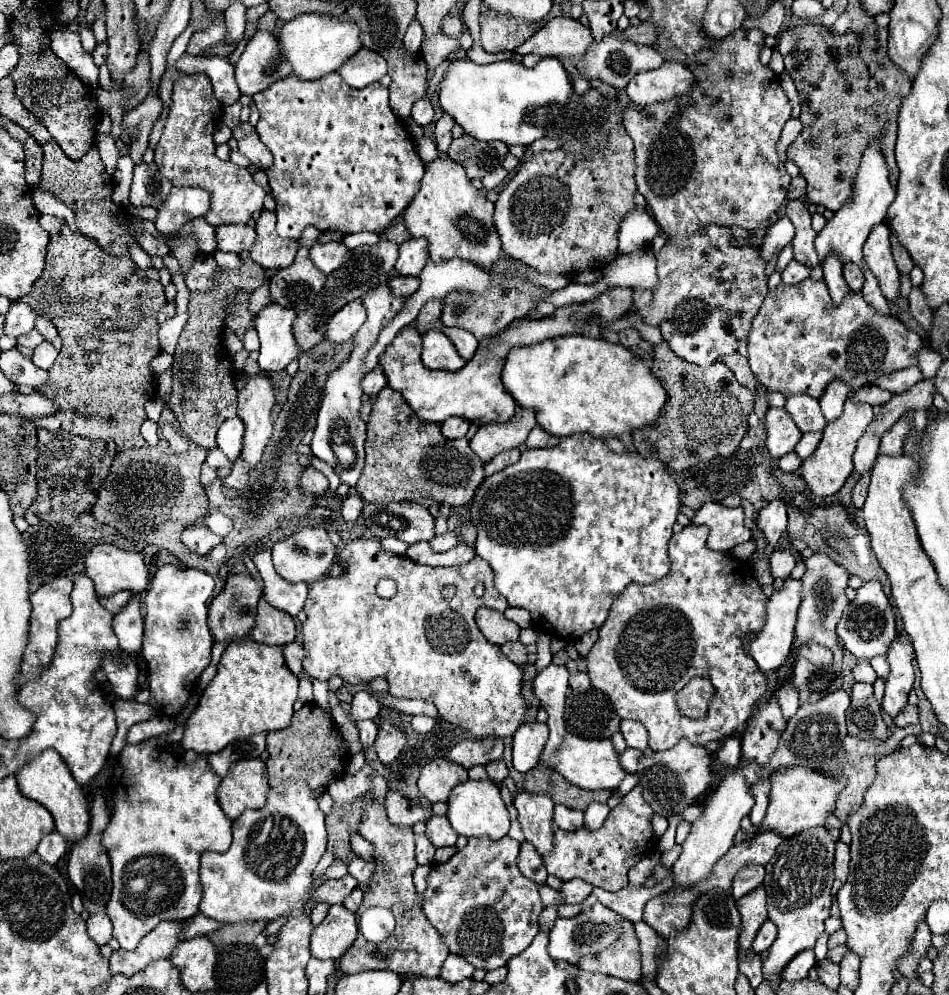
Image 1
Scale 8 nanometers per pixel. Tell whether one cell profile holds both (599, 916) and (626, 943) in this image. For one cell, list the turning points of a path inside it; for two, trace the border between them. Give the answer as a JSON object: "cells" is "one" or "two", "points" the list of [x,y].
{"cells":"two","points":[[577,964],[582,957],[593,952],[603,951],[616,942],[617,936],[620,936],[621,933],[621,918]]}

